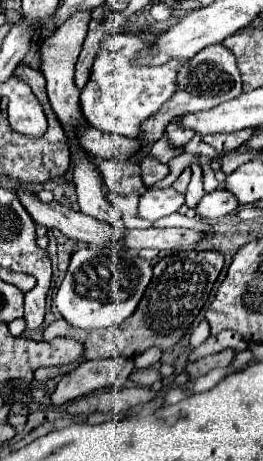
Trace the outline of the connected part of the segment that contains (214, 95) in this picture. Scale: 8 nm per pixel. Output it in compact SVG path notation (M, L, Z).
M211 45L205 47L201 53L197 53L197 57L189 59L189 63L181 69L181 73L177 75L177 93L173 95L173 99L169 103L165 103L165 109L157 111L153 117L149 117L141 127L145 133L143 143L143 151L147 153L147 145L151 145L153 141L161 139L167 123L181 113L193 113L193 111L203 111L203 109L211 109L223 101L235 99L243 93L241 89L241 73L237 69L237 59L233 57L233 53L223 47L223 45Z

